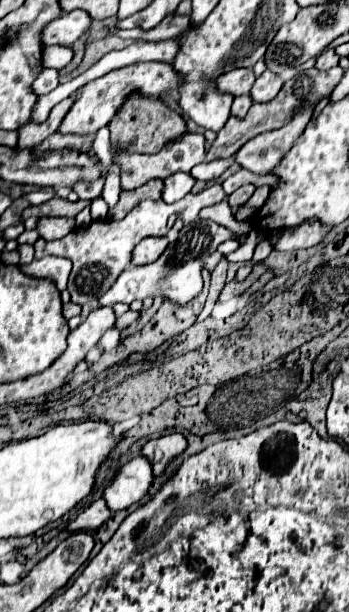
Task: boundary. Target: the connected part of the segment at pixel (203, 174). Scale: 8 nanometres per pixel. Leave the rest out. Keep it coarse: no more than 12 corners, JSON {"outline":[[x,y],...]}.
{"outline":[[235,154],[229,160],[213,160],[199,164],[191,172],[197,180],[215,180],[231,164]]}

